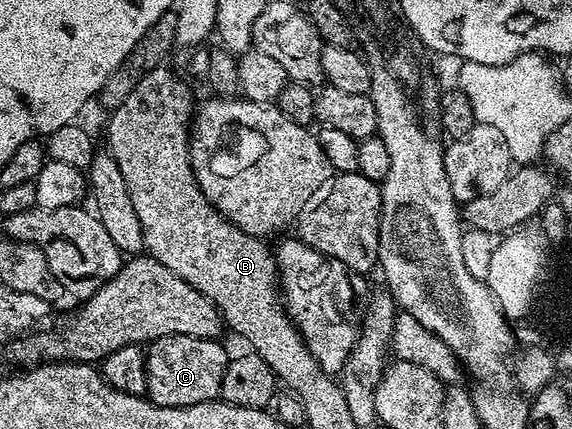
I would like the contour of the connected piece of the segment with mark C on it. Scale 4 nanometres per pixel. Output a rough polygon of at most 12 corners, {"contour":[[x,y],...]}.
{"contour":[[164,336],[145,347],[145,397],[164,408],[215,401],[221,341]]}

